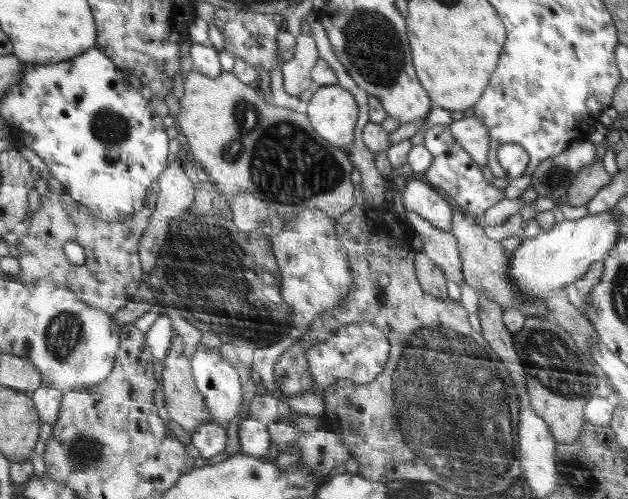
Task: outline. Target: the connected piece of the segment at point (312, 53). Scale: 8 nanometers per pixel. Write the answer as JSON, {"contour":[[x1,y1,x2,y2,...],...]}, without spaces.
{"contour":[[300,32,296,37,294,56,281,64,284,91,299,97,302,91,314,89,310,72,319,58,316,40,313,36]]}

